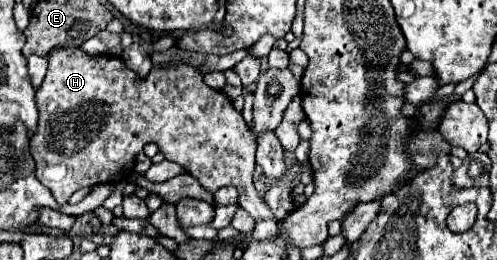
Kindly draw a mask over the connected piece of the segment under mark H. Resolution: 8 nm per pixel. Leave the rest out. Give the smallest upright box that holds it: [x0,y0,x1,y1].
[30,47,276,241]

